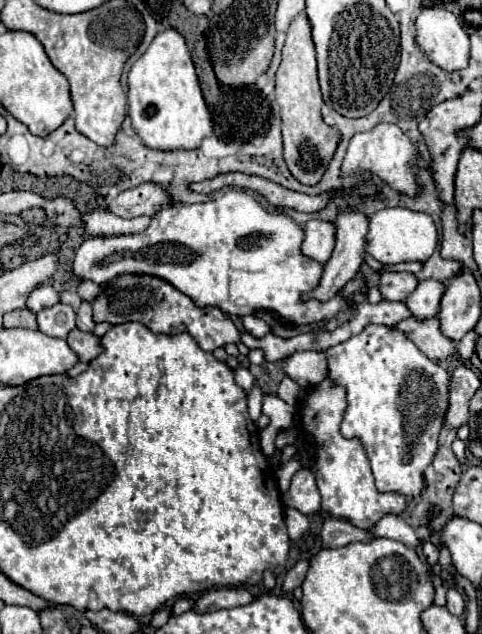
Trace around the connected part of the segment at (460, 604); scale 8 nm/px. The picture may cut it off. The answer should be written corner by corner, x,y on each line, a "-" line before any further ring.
457,588
447,590
447,610
457,616
463,616
463,612
465,612
465,600

